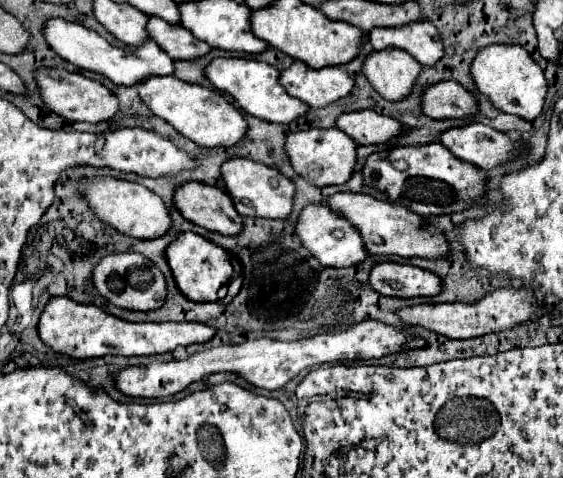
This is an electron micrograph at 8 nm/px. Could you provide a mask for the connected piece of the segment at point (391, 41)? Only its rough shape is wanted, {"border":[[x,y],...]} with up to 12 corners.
{"border":[[422,20],[372,28],[374,50],[398,48],[422,66],[444,58],[438,28]]}

